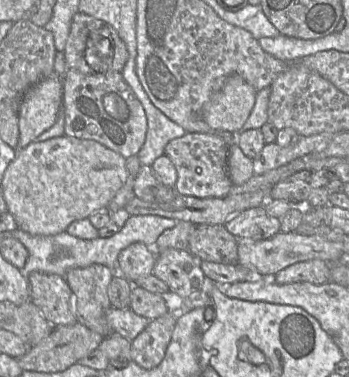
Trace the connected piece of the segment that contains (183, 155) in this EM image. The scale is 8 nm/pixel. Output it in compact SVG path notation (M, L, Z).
M186 133L167 144L164 155L176 168L174 189L177 194L197 198L224 198L229 194L232 183L228 175L228 146L221 135Z

